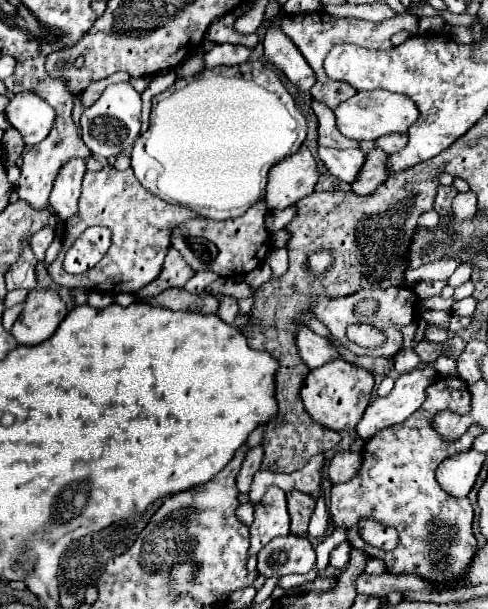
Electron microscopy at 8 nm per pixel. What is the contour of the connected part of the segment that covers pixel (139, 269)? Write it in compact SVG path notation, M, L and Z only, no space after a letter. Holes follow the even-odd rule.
M105 166L101 172L87 172L83 178L83 190L79 196L79 210L73 218L69 218L63 224L63 248L57 254L55 262L47 266L47 272L59 286L65 286L65 288L87 288L109 296L117 296L125 292L133 294L135 290L141 290L143 286L147 286L151 280L157 278L169 248L171 230L177 224L181 224L185 218L195 218L195 216L197 214L193 210L167 204L161 198L147 192L143 186L139 186L139 180L135 178L131 168L117 172L113 166ZM95 224L109 226L113 232L113 244L105 260L85 274L79 274L79 276L67 274L61 266L63 252L83 234L83 230Z

